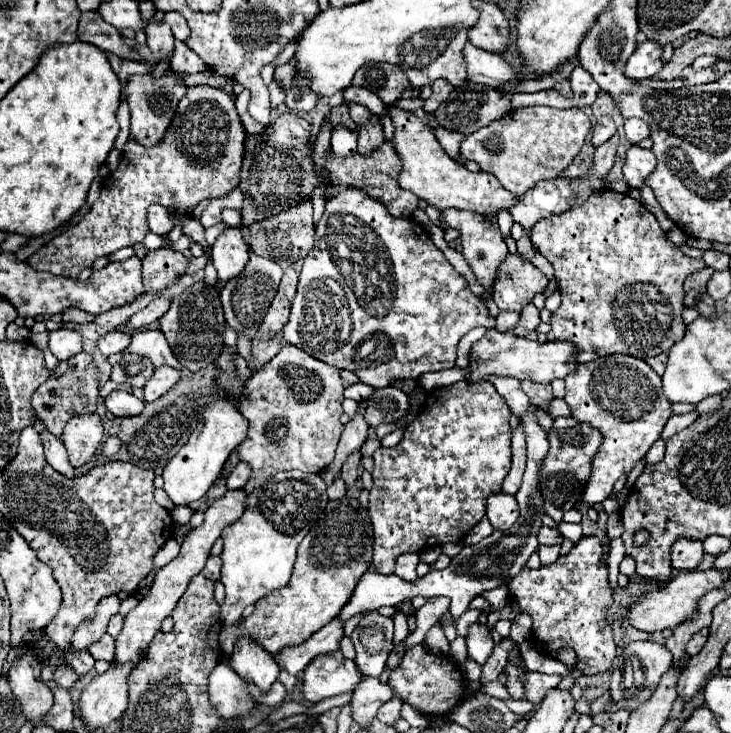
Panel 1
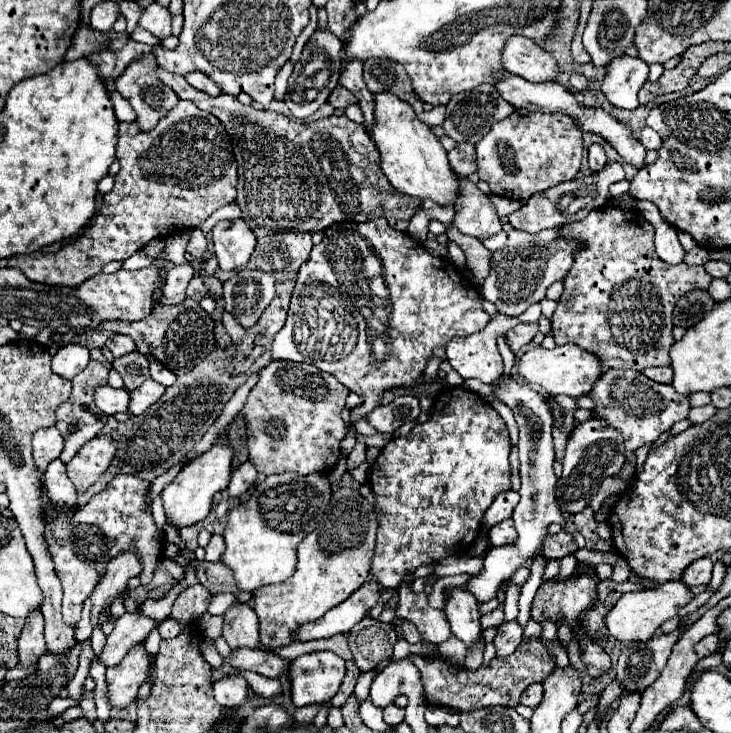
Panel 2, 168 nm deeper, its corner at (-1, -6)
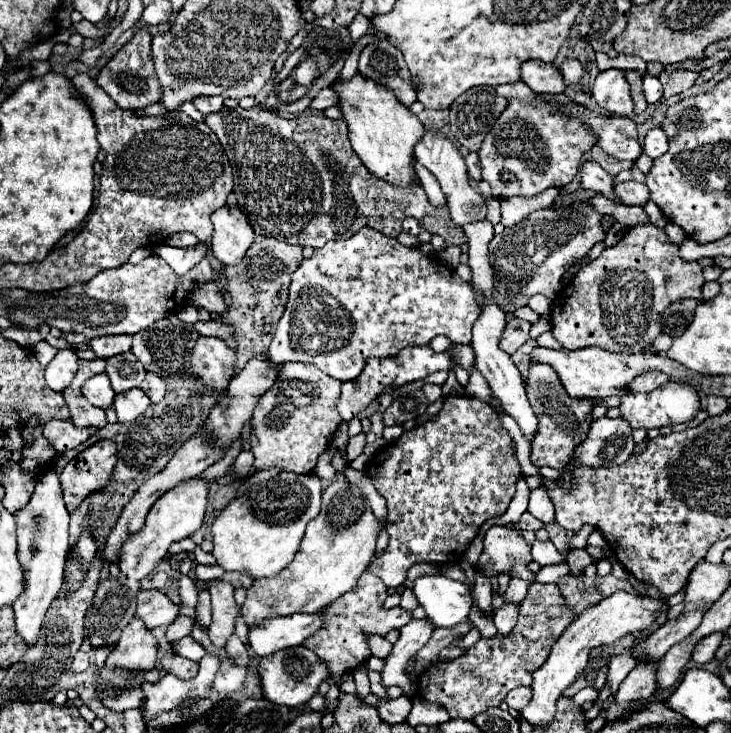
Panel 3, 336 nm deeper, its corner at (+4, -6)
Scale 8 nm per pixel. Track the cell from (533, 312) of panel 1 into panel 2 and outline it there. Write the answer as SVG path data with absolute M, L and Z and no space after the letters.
M520 323L514 329L510 329L510 333L506 333L506 343L514 353L518 353L524 345L532 341L536 333L538 333L538 323Z

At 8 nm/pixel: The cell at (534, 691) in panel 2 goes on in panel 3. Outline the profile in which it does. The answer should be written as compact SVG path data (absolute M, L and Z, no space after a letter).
M517 687L513 689L507 697L505 697L505 703L517 711L521 711L527 703L529 703L529 697L531 697L531 689L529 687Z

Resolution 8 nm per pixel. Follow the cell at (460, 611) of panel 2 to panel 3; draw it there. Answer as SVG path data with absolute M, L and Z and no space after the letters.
M421 575L411 589L435 627L453 627L469 617L469 587L445 575Z

